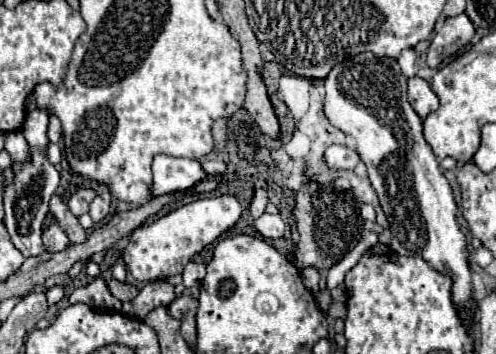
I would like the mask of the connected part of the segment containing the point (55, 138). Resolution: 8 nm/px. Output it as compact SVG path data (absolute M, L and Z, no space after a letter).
M50 116L48 127L48 138L52 143L60 142L62 138L62 126L60 126L60 120L56 116Z

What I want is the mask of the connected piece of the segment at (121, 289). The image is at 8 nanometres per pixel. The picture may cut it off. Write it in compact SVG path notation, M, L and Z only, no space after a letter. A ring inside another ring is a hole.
M114 278L108 280L108 288L110 288L110 294L114 298L118 298L120 302L128 302L128 300L132 300L138 294L138 288L134 284L120 284Z

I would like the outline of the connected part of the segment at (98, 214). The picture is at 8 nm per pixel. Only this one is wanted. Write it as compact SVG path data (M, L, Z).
M96 196L94 202L90 204L90 212L88 214L92 216L94 222L100 222L100 220L104 220L108 216L108 212L110 212L110 202L104 200L102 196Z

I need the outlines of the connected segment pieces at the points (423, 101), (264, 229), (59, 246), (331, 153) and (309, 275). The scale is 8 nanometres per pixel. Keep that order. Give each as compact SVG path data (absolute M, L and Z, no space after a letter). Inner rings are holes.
M410 78L408 80L408 100L416 114L424 120L430 112L438 110L438 98L432 92L430 84L422 78Z
M262 214L256 222L254 222L256 230L264 236L264 238L282 238L284 230L286 230L286 222L280 218L280 214Z
M50 212L50 218L52 218L52 222L50 222L50 226L46 228L46 234L44 234L44 248L48 252L62 252L62 250L66 250L70 240L68 240L66 232L60 228L60 224L58 224L58 220L52 212Z
M330 146L324 154L326 164L334 170L346 170L346 168L356 168L356 164L360 162L360 156L356 150L348 148L348 146Z
M304 268L304 270L302 270L302 278L304 278L306 288L308 288L312 294L318 294L318 278L320 278L318 270L316 270L316 268Z

